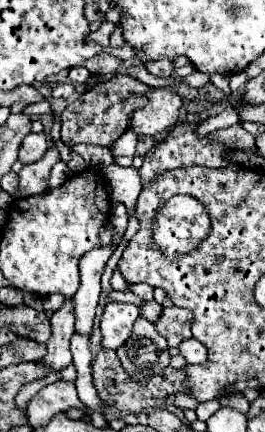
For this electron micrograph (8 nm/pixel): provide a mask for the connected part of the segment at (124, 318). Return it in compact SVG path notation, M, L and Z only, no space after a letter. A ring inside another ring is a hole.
M107 303L101 315L101 345L107 349L117 350L131 335L133 321L139 317L135 305L125 303Z

